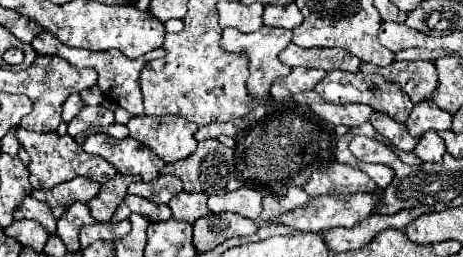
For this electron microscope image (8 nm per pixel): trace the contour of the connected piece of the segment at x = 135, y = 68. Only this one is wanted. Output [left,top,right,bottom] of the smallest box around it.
[32,32,164,116]

